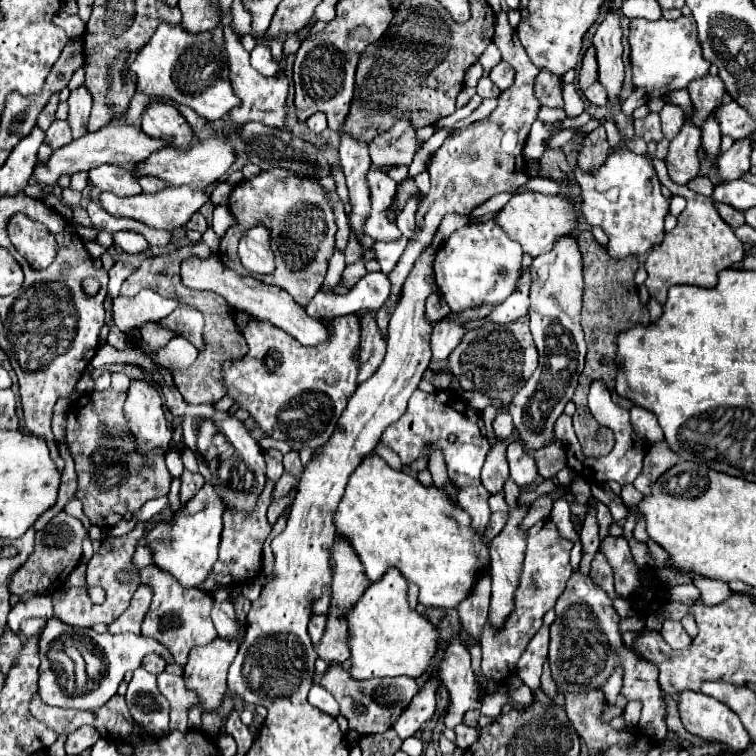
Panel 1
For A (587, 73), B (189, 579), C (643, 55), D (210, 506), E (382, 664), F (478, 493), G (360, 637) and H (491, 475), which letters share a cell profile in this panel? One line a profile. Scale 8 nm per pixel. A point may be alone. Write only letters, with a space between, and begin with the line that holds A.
A
B D
C
E G
F
H

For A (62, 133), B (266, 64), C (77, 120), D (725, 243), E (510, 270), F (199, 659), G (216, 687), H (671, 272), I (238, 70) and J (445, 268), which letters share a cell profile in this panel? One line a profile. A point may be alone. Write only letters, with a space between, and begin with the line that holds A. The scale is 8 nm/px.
A
B
C
D H
E J
F G
I

